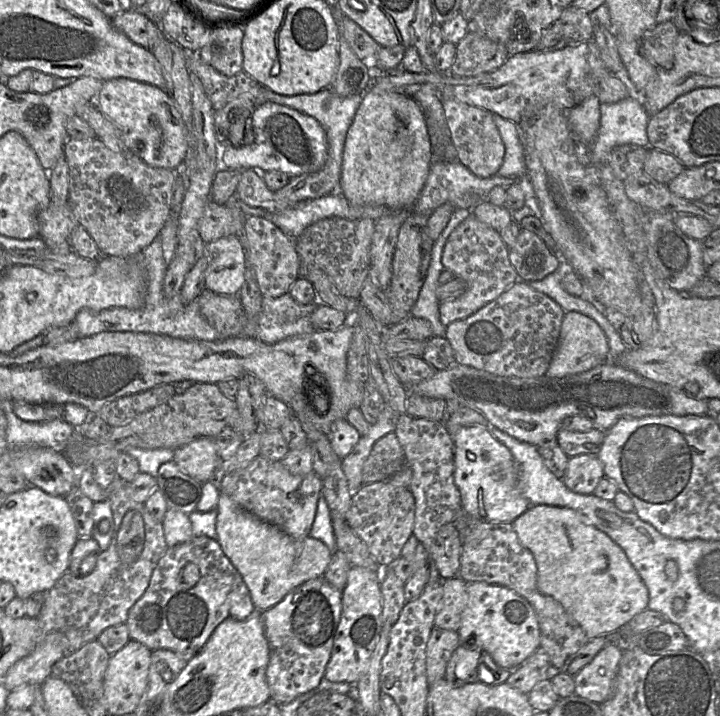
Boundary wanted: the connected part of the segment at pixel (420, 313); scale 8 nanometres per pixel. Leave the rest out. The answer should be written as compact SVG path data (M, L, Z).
M456 208L447 225L435 240L425 281L411 309L412 316L426 319L431 323L433 336L445 337L446 332L446 327L439 319L440 301L436 296L436 290L440 285L439 276L446 270L441 262L443 249L452 231L470 216L471 211L466 208Z

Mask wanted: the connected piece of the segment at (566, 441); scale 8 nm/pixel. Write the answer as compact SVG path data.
M562 428L558 432L556 440L568 457L581 454L597 455L605 434L606 431L599 428L593 428L588 432L573 432Z

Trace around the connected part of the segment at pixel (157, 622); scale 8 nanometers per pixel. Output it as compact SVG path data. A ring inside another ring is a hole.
M194 536L187 542L167 547L151 574L145 593L130 608L126 625L131 640L142 643L151 651L171 650L189 661L203 648L215 628L225 619L244 621L256 612L246 584L223 553L218 541L207 536ZM189 562L196 564L200 572L198 582L192 587L186 587L182 579L182 569Z

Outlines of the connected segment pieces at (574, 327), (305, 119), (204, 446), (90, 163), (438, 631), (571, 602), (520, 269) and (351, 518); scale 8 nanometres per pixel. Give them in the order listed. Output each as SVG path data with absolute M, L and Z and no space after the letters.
M566 312L561 325L558 344L545 376L562 378L579 374L607 361L609 361L609 344L606 334L598 323L580 312Z
M267 101L252 110L253 141L247 145L220 145L218 169L277 170L289 177L320 170L327 158L326 134L320 123L295 109Z
M200 437L174 450L173 461L190 477L203 484L209 481L219 464L222 466L213 439Z
M96 137L92 139L67 138L64 158L68 166L70 207L77 223L95 241L102 255L133 258L143 251L160 233L173 215L172 198L176 172L148 165L133 154L120 154L109 149Z
M433 626L426 647L426 676L429 686L445 678L446 666L460 645L457 631Z
M531 505L512 522L521 544L533 555L540 593L556 599L578 622L588 639L616 632L648 609L649 591L623 549L606 533L586 524L575 510L549 505Z
M521 229L513 246L509 248L509 258L516 270L519 280L524 282L542 280L559 266L559 260L545 241L534 232Z
M388 481L362 486L354 491L345 521L366 544L370 554L380 567L390 565L401 557L401 550L412 535L415 501L408 488L397 487Z

